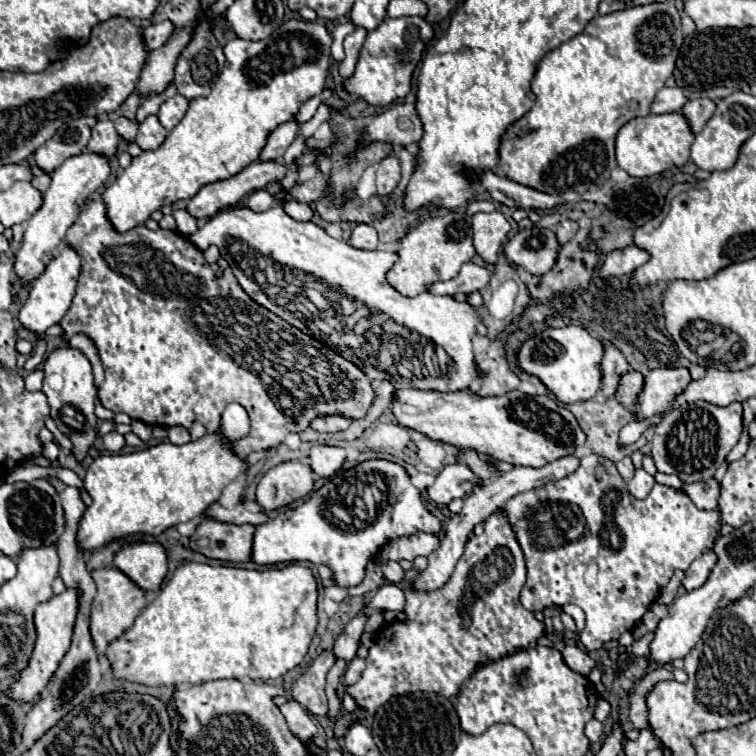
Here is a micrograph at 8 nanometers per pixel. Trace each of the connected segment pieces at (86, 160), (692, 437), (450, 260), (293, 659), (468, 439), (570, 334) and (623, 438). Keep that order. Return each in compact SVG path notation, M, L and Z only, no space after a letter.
M90 152L72 156L70 160L66 160L60 168L52 172L52 184L48 192L44 194L44 202L40 210L28 220L22 246L14 256L14 272L16 272L20 288L30 288L30 284L46 270L58 246L66 240L66 230L76 222L80 214L80 206L96 188L100 188L106 182L108 176L110 176L108 160L104 156L90 154Z
M698 400L674 408L656 424L656 432L652 438L654 464L658 472L676 474L682 482L708 480L724 462L726 454L738 444L742 428L744 424L740 402L734 402L730 406L714 406L710 402Z
M464 210L448 212L438 218L426 218L404 236L398 252L400 260L388 272L388 280L404 296L418 296L422 290L428 290L432 282L454 278L460 272L460 266L470 262L474 254L472 218L464 214Z
M188 562L176 568L160 594L138 614L136 622L106 648L112 672L118 680L128 680L144 686L174 686L202 684L220 678L280 678L298 666L310 646L316 618L316 580L308 568L290 564L282 570L244 570L234 566L210 566Z
M400 388L394 392L390 410L400 426L422 432L436 442L476 450L478 454L514 466L540 468L558 458L572 456L586 442L586 434L566 406L548 396L526 396L518 390L502 396L478 396L472 390L444 394L436 390Z
M582 326L566 328L546 328L526 340L518 354L518 364L538 376L554 396L564 404L574 404L580 400L590 400L596 396L602 384L600 362L604 356L604 344L598 338L592 338Z
M648 418L648 420L640 420L640 422L630 422L626 424L622 430L620 430L620 442L622 444L632 444L640 438L640 434L650 426L650 424L656 424L658 418Z

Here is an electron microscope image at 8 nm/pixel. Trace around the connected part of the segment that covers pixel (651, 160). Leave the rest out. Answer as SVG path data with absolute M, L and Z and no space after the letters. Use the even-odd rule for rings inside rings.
M682 112L672 114L648 114L644 118L634 118L626 122L616 138L616 160L622 170L630 176L652 176L660 174L672 166L684 166L690 160L690 144L694 142L694 134L690 122Z

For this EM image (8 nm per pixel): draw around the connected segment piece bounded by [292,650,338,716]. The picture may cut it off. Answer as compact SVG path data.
M324 650L312 666L292 684L292 698L298 700L310 714L326 716L328 698L326 698L326 672L334 666L338 658L332 650Z

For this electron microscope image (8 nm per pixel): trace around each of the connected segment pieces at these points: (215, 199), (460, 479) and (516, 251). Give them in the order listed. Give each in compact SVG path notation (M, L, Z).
M256 160L254 164L246 166L242 172L238 172L232 178L202 186L198 194L188 200L186 210L196 220L206 220L214 216L218 210L238 204L244 196L250 194L250 190L260 190L268 182L274 180L278 182L284 176L286 176L286 166L282 162Z
M452 464L452 466L446 466L436 476L436 482L428 488L428 496L436 504L450 504L454 498L462 498L470 494L478 484L480 480L474 476L474 472L468 466Z
M530 228L520 230L506 246L506 258L516 268L524 268L530 274L546 274L558 258L558 238L554 230L548 228Z

